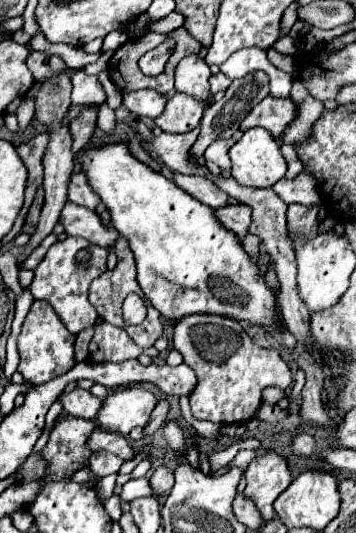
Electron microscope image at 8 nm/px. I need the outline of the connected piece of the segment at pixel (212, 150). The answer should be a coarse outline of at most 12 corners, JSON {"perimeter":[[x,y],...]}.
{"perimeter":[[218,138],[206,148],[204,158],[230,170],[234,140]]}

